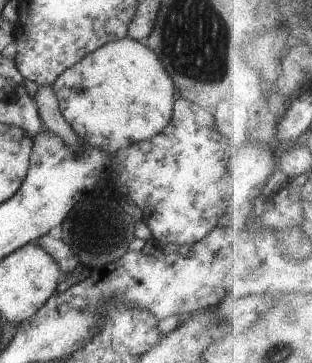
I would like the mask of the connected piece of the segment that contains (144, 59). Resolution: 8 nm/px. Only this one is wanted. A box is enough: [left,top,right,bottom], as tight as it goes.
[51,36,179,155]

